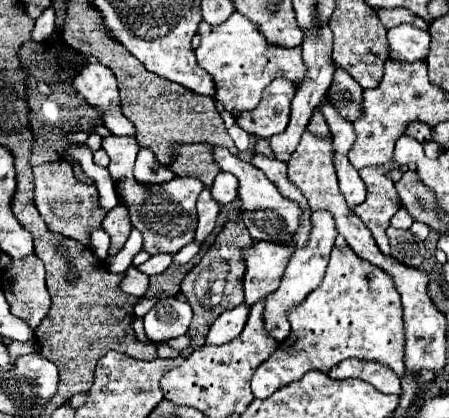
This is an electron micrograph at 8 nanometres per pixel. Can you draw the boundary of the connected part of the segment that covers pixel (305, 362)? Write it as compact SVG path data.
M350 246L346 248L332 248L332 256L328 262L326 276L322 284L310 292L300 306L296 306L288 314L292 332L290 336L280 342L278 352L270 354L266 362L258 366L258 370L252 376L252 394L254 398L268 398L272 396L278 388L282 388L286 382L300 380L304 372L308 370L320 370L320 372L330 372L330 368L344 358L362 358L362 360L378 360L392 368L398 376L406 374L402 356L404 356L404 322L402 322L402 304L398 290L394 290L392 278L382 272L378 266L358 258Z

